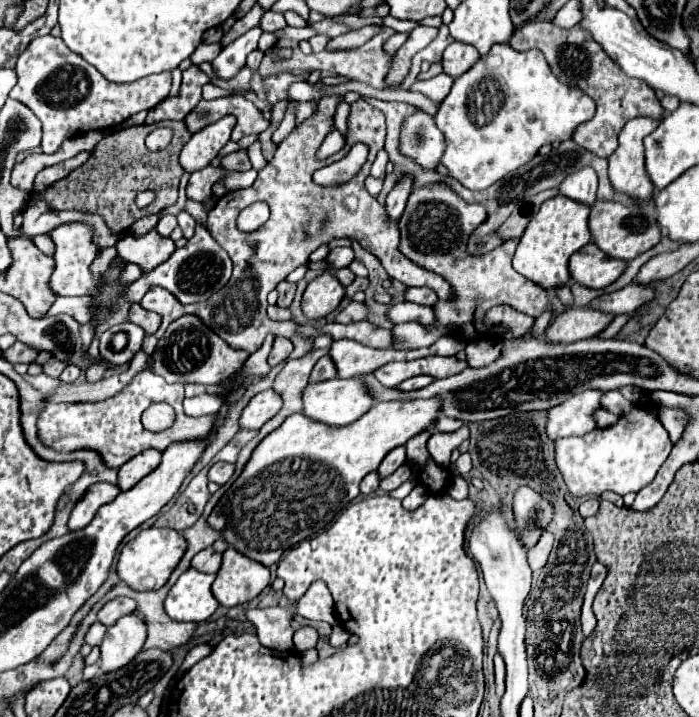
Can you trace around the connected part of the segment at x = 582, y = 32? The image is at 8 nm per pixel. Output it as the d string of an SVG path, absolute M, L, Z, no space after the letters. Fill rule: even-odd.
M546 21L526 23L518 31L514 31L510 45L516 51L526 51L526 49L534 49L534 47L540 49L544 53L552 73L560 81L580 87L584 93L588 93L594 99L596 115L590 121L586 121L584 125L580 125L572 139L578 145L582 145L584 149L590 149L592 153L596 153L598 157L610 157L616 151L616 137L630 119L638 117L638 115L662 119L662 107L660 107L660 101L658 101L654 89L650 85L646 85L644 81L624 75L622 69L614 61L610 61L610 57L602 49L602 45L598 45L590 37L590 33L586 29L582 29L580 25L562 29L562 27L556 27L554 23L546 23Z

